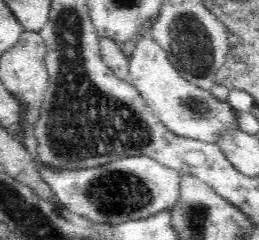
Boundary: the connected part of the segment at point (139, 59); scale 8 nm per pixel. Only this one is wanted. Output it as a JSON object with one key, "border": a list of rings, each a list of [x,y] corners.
{"border":[[[150,33],[137,43],[129,59],[129,66],[129,79],[132,85],[140,92],[166,129],[177,136],[215,143],[224,129],[229,129],[229,126],[231,129],[237,127],[237,119],[227,100],[220,101],[209,91],[196,87],[195,84],[179,76],[177,69],[168,59],[166,50]]]}

